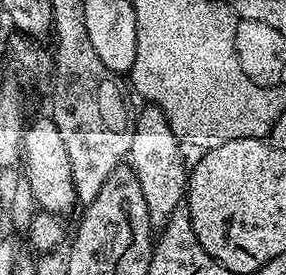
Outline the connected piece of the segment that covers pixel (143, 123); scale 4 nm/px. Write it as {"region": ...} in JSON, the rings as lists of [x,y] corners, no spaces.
{"region":[[[146,105],[143,108],[139,115],[137,112],[132,123],[128,166],[136,173],[136,181],[140,181],[140,189],[144,192],[144,205],[148,205],[151,228],[161,229],[186,198],[188,163],[182,160],[184,147],[176,133],[172,133],[168,117],[164,117],[162,110],[156,106]]]}

